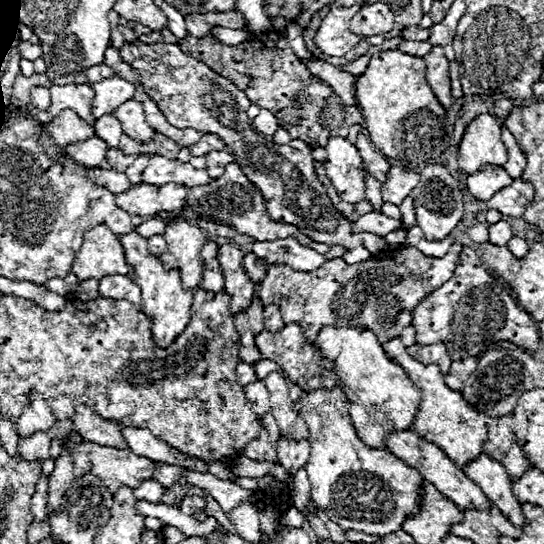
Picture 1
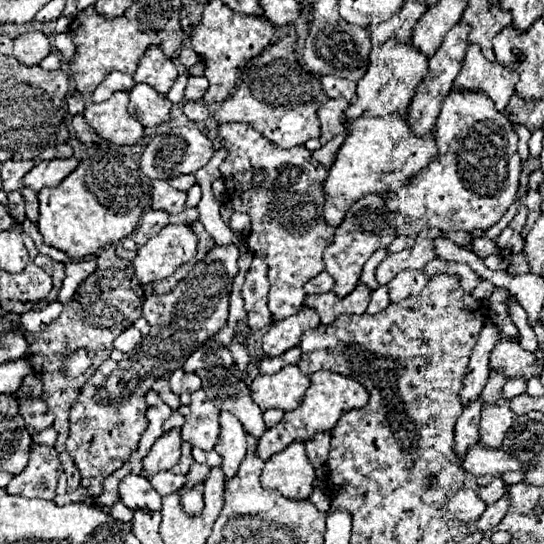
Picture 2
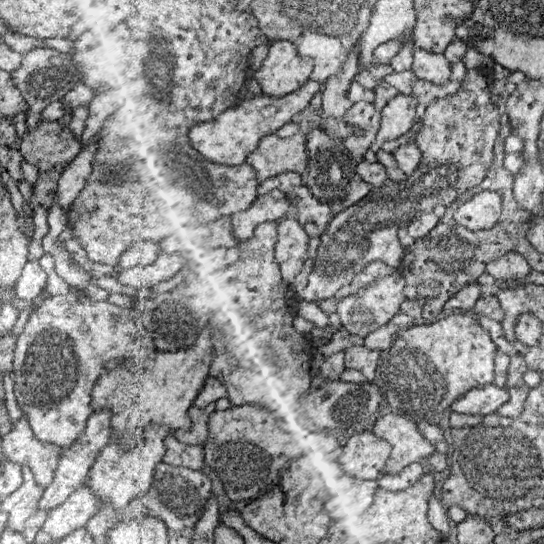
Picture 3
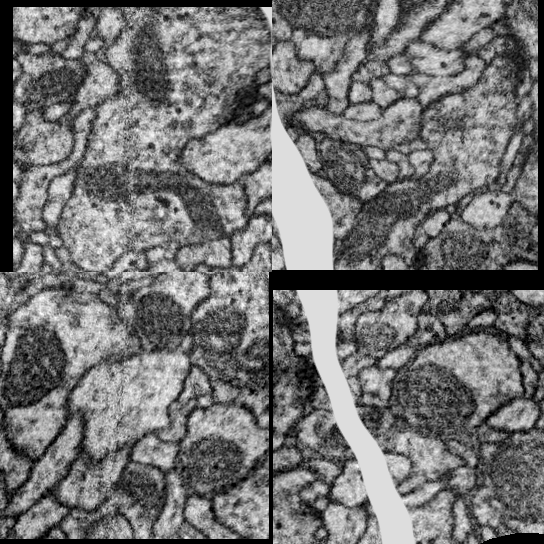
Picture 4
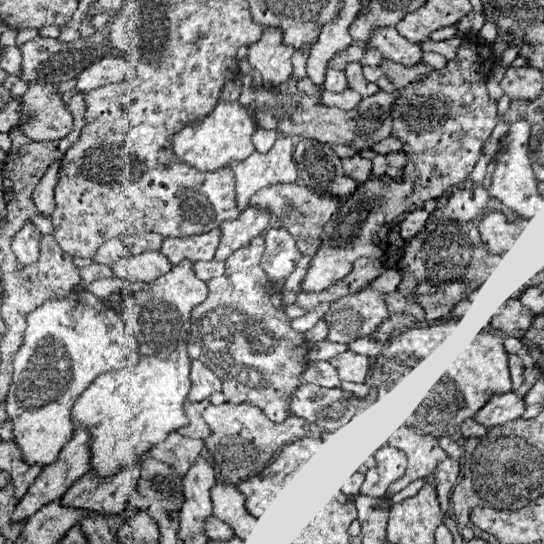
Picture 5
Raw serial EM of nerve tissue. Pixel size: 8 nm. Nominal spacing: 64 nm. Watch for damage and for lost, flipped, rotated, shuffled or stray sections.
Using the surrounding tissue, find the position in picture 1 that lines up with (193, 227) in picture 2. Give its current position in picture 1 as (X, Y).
(366, 206)

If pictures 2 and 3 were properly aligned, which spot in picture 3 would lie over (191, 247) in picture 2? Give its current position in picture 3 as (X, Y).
(346, 306)

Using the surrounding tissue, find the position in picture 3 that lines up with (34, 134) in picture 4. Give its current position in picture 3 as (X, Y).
(43, 127)

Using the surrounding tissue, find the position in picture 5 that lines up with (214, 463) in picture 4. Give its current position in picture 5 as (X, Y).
(237, 457)

